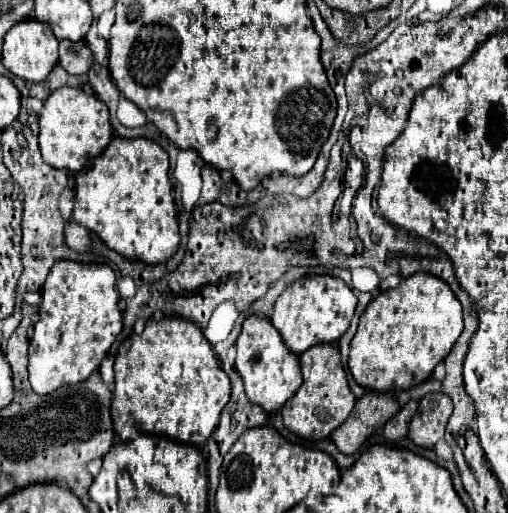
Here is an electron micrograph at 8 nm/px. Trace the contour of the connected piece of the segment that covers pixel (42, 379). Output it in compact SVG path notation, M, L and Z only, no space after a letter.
M57 261L41 289L41 319L33 327L29 343L29 381L39 395L63 385L75 385L99 369L115 337L123 329L115 273L109 265Z

